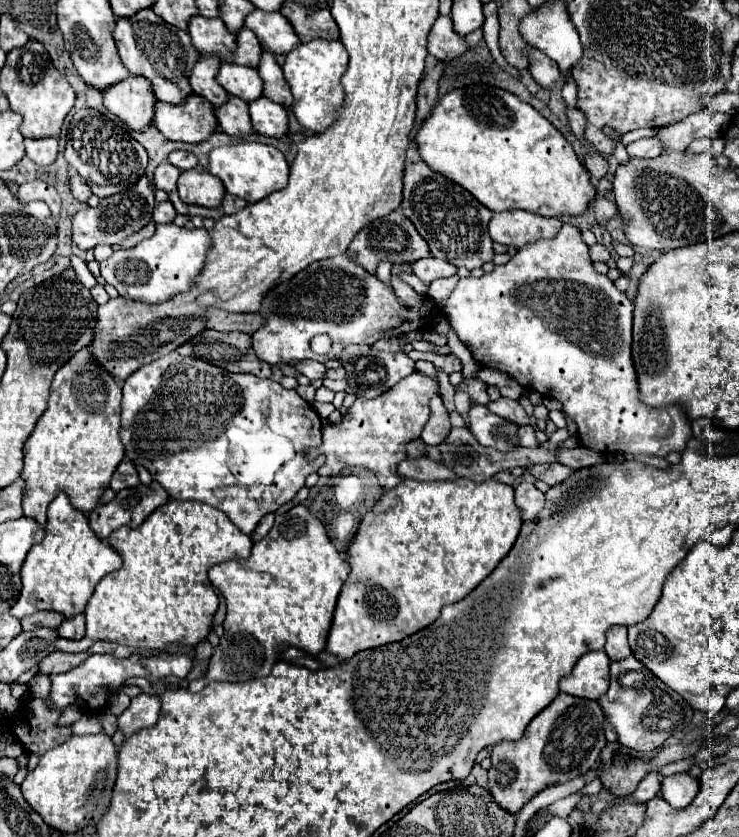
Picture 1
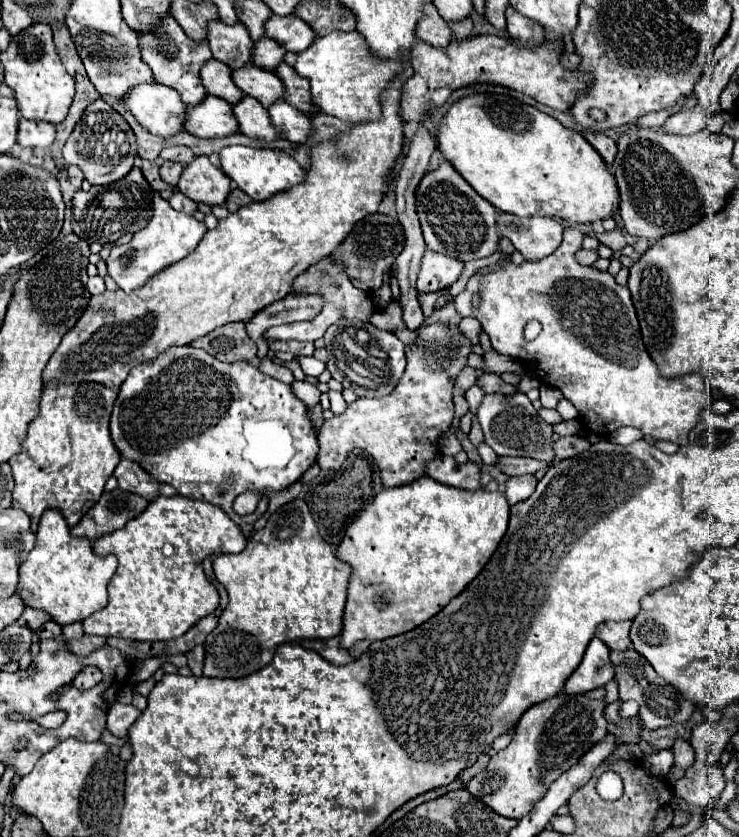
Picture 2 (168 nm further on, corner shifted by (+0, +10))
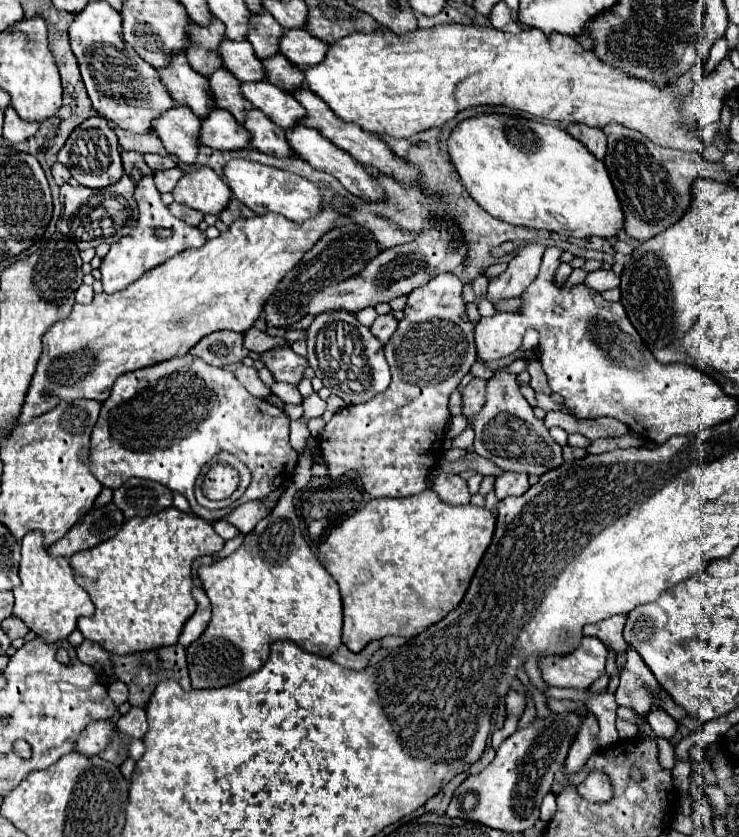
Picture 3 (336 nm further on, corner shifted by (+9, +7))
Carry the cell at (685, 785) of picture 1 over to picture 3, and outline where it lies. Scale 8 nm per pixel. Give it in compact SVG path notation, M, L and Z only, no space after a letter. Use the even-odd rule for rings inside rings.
M653 708L651 712L647 712L645 718L647 718L647 722L651 724L655 736L663 736L663 738L667 738L667 740L673 738L673 734L675 734L675 730L677 730L677 722L675 722L665 710Z

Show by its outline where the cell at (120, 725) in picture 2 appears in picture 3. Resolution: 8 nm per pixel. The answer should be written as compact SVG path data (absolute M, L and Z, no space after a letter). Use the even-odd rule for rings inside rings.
M97 720L89 724L75 742L75 750L85 756L95 756L109 744L109 736L115 732L109 720Z

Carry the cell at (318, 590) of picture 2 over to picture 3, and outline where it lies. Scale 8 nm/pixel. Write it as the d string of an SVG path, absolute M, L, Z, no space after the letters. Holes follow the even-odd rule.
M289 488L273 512L269 512L227 558L199 568L203 590L211 602L211 622L203 636L187 646L187 666L193 688L221 688L257 672L269 656L273 642L293 642L305 652L329 658L341 646L341 596L337 582L319 564L303 538L301 522L293 510L293 488Z

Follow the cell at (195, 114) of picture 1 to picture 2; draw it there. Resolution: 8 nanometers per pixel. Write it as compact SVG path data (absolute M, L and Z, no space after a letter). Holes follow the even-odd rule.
M206 95L204 101L200 101L198 105L190 105L186 109L184 131L202 139L222 137L226 133L238 131L232 105L214 95Z

